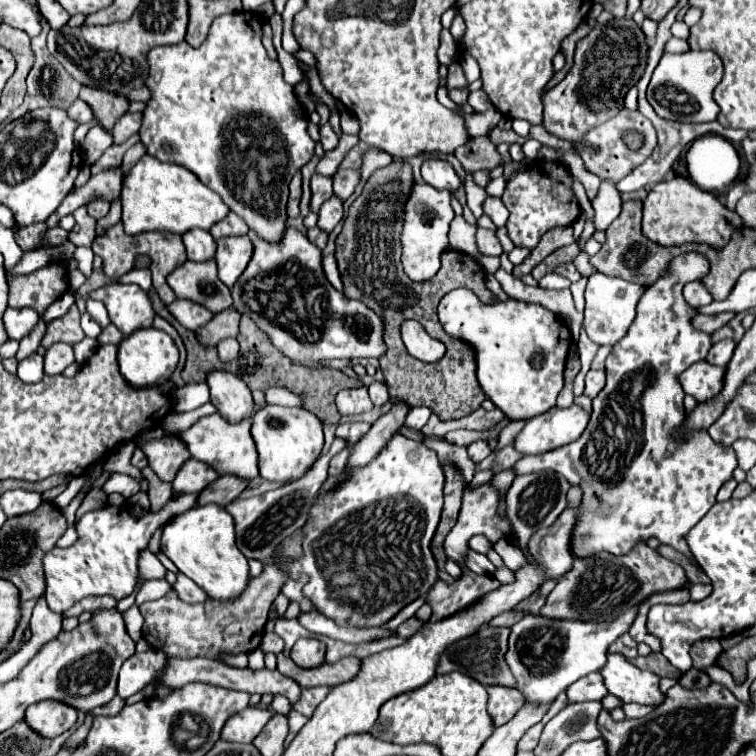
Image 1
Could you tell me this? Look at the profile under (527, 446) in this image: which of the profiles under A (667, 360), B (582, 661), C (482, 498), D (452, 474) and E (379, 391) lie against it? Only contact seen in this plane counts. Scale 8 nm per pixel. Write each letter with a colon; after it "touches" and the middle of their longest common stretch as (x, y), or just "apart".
A: touches (562, 445)
B: apart
C: apart
D: apart
E: apart

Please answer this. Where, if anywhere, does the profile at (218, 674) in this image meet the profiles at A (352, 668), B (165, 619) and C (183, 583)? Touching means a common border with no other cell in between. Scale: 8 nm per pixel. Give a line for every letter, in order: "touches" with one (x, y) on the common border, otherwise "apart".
A: touches (288, 677)
B: touches (194, 657)
C: apart

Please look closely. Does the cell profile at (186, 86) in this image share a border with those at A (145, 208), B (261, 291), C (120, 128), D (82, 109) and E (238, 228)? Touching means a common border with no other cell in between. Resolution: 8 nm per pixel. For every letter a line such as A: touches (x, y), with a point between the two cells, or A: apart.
A: touches (194, 174)
B: touches (266, 239)
C: touches (140, 122)
D: apart
E: touches (240, 218)

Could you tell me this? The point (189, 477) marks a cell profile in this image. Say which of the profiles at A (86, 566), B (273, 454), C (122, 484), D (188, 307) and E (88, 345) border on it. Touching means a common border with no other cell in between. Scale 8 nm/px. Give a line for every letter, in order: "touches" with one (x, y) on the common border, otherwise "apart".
A: touches (187, 492)
B: apart
C: apart
D: apart
E: apart

